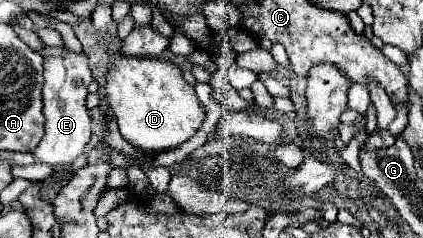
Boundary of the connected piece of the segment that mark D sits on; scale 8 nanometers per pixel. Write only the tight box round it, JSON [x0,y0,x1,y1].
[104,50,206,152]

